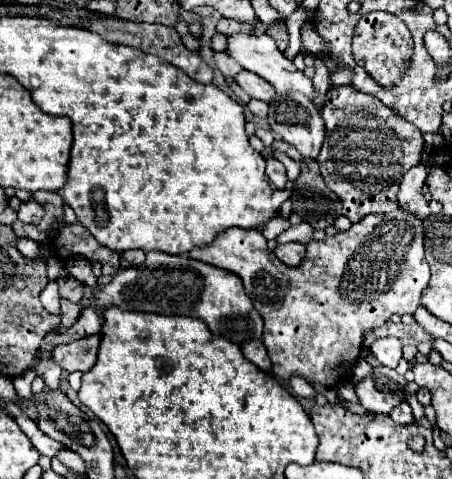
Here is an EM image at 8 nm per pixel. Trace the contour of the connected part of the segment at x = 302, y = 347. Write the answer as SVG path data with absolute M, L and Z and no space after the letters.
M402 208L390 214L368 214L358 224L352 224L352 228L346 232L328 236L322 242L312 240L310 244L306 244L306 256L302 264L298 268L290 268L266 248L266 238L260 230L228 228L216 236L212 246L194 248L190 252L190 258L214 264L242 278L246 294L264 320L262 340L272 360L270 374L278 382L288 384L292 376L300 376L310 384L334 388L338 384L344 384L344 376L336 372L342 368L342 364L346 364L346 382L348 378L352 378L352 370L360 358L366 332L386 324L396 312L414 314L414 310L420 306L422 290L426 290L430 280L430 268L424 258L422 230L422 220L414 218L414 214Z

